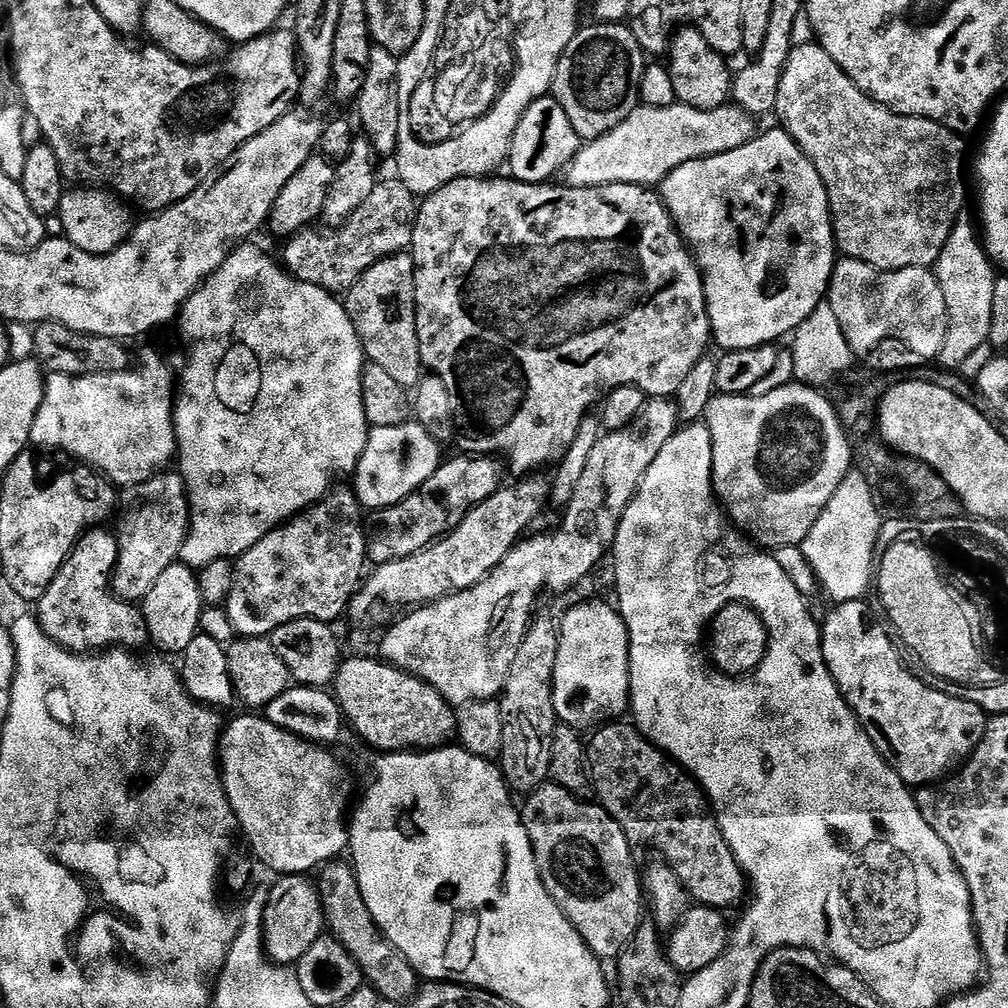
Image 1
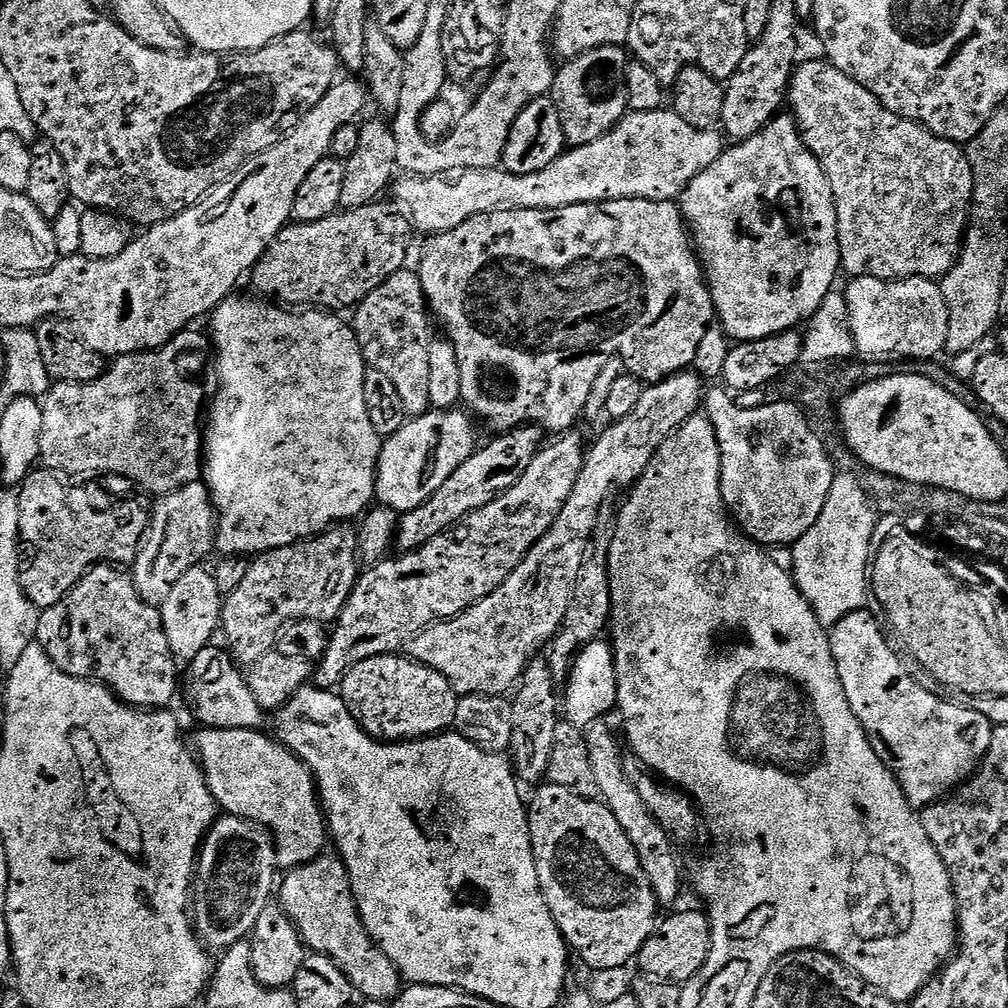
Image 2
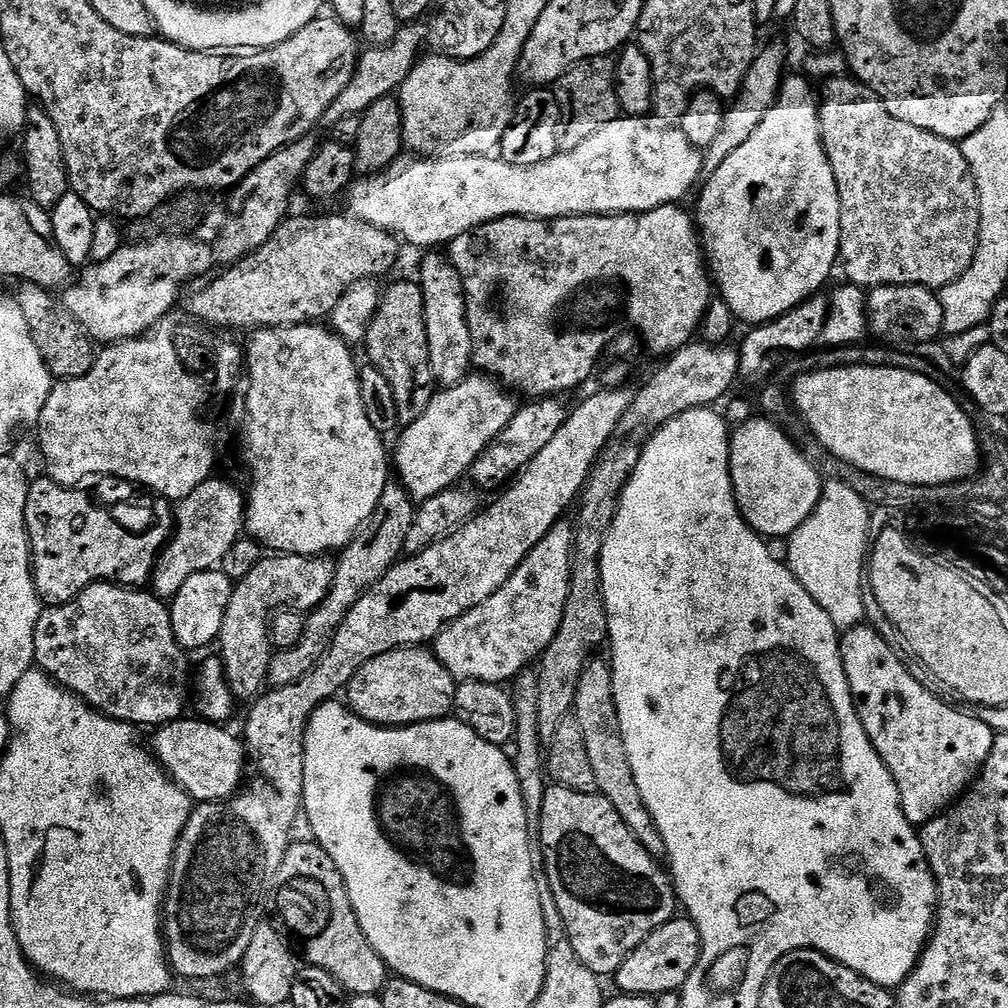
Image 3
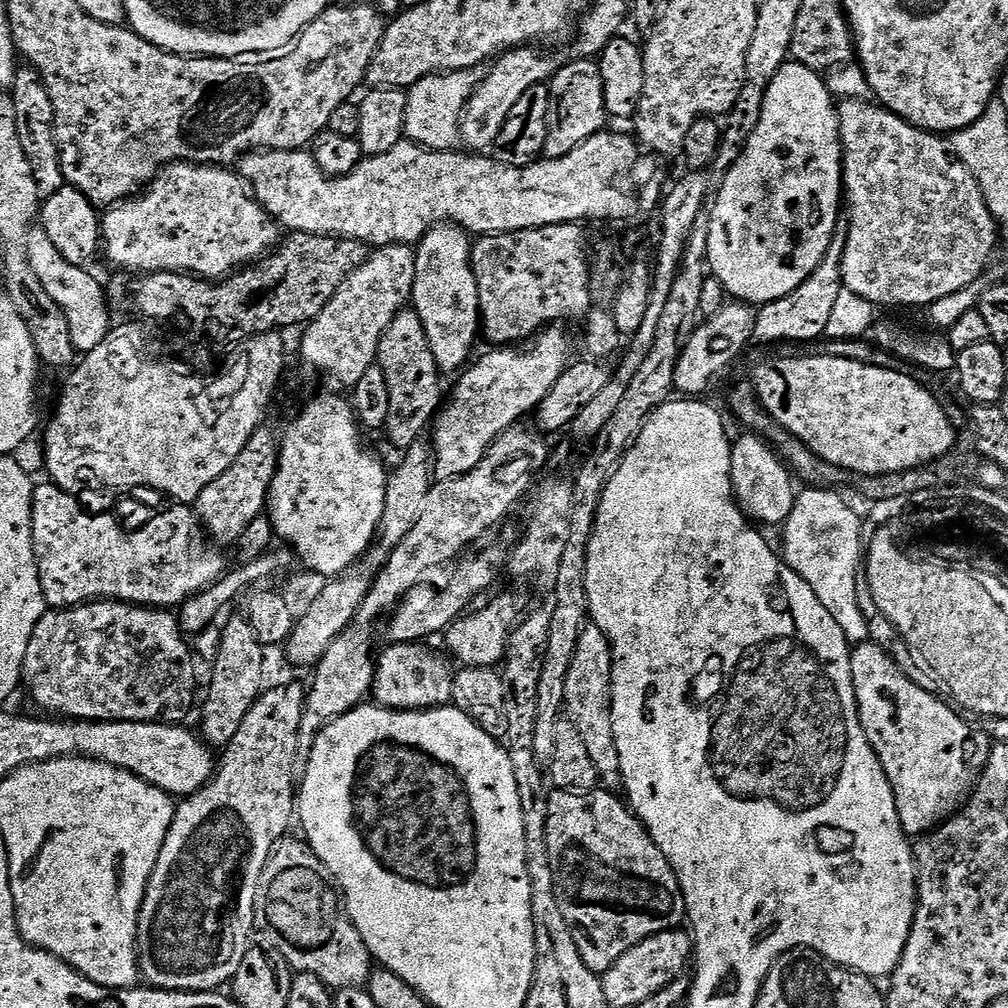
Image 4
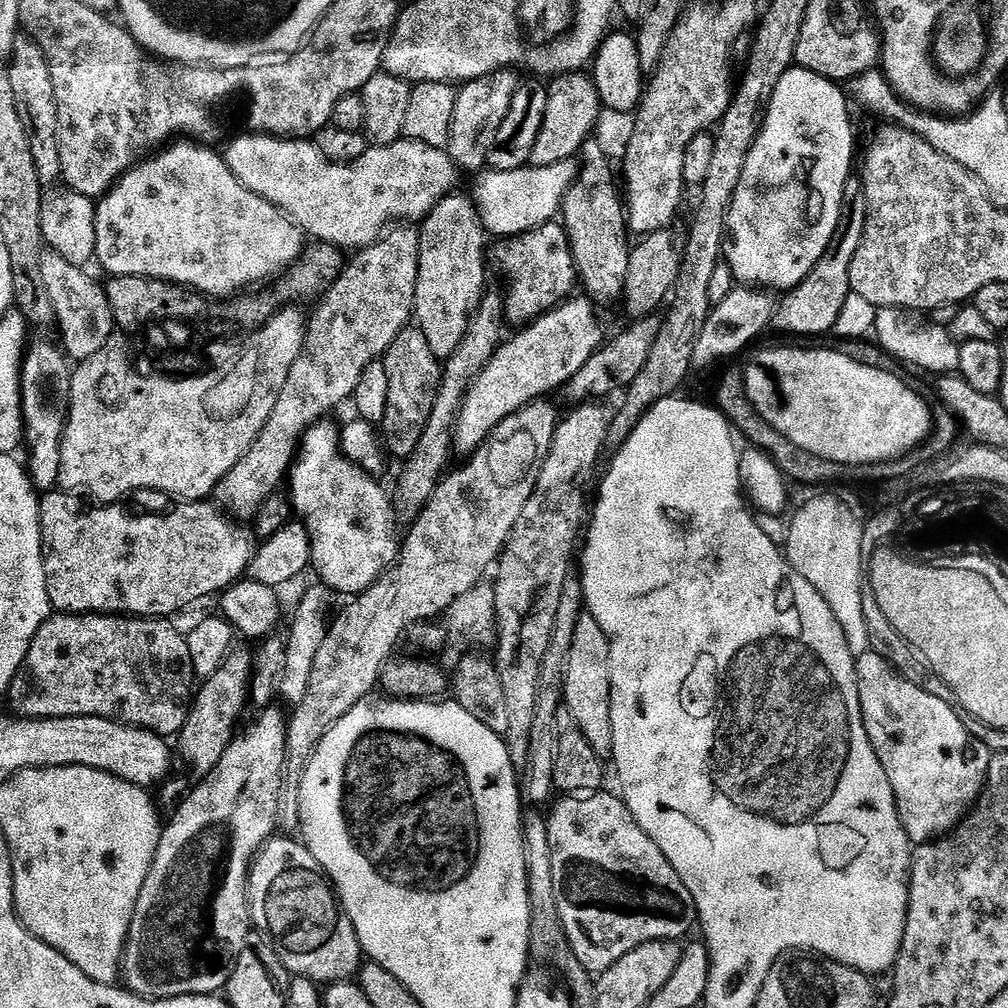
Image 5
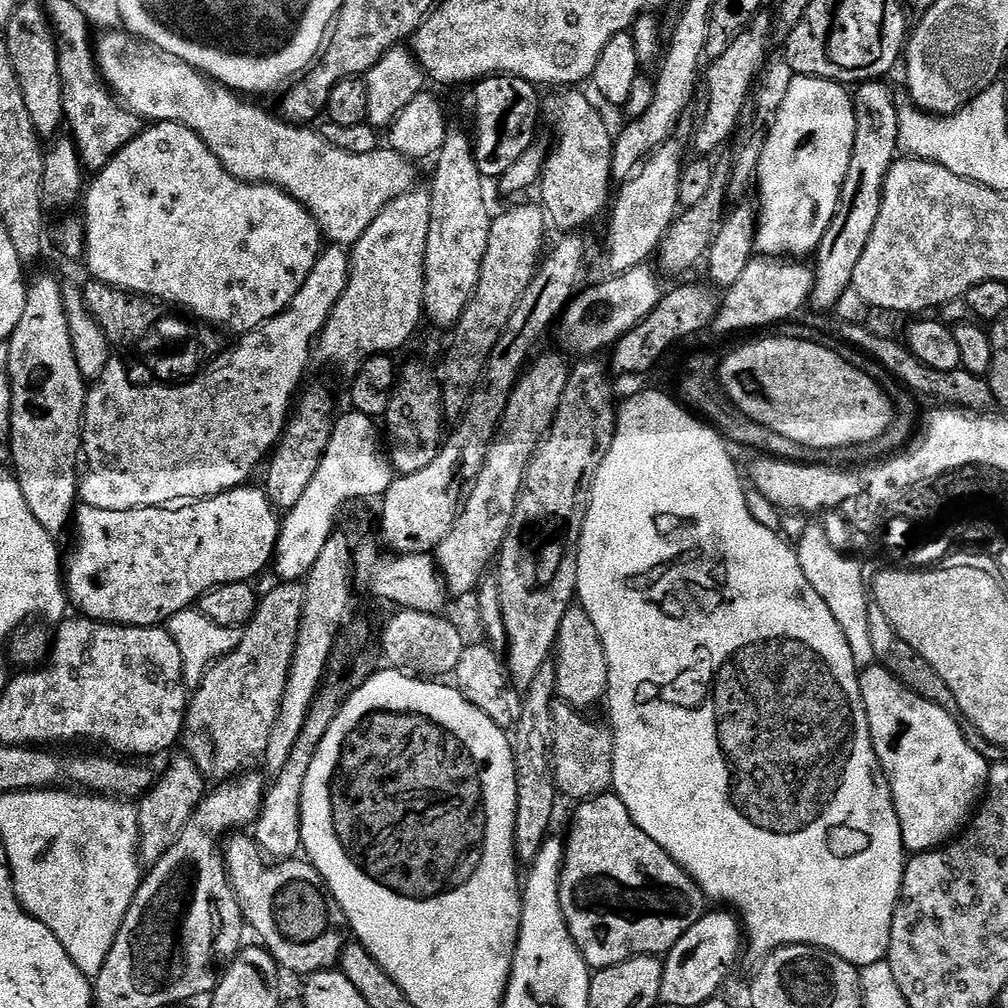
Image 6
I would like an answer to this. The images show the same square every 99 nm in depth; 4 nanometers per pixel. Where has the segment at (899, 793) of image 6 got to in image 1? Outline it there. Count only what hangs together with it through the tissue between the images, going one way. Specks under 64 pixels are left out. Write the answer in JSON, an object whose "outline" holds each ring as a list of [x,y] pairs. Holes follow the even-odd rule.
{"outline":[[[851,600],[835,605],[831,609],[833,612],[822,620],[820,641],[826,666],[842,698],[859,718],[864,733],[870,738],[870,742],[874,742],[878,754],[882,754],[882,758],[894,769],[898,778],[902,778],[902,782],[909,786],[937,783],[945,775],[943,772],[947,768],[955,769],[961,762],[967,761],[972,751],[980,745],[980,739],[988,728],[989,717],[978,706],[974,706],[974,702],[960,700],[957,696],[947,696],[939,687],[927,688],[900,661],[900,656],[892,645],[893,637],[889,629],[876,621],[877,609],[873,608],[864,600]]]}

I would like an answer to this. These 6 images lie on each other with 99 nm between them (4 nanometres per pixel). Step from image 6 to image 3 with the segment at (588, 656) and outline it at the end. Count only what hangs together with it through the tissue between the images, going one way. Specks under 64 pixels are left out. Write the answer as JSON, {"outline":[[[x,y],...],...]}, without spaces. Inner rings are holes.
{"outline":[[[593,658],[582,670],[582,678],[576,691],[574,719],[578,722],[578,726],[582,726],[582,739],[586,741],[586,754],[594,770],[597,793],[605,796],[610,806],[618,810],[622,822],[630,826],[634,838],[638,838],[638,842],[646,846],[650,855],[663,857],[665,850],[662,834],[658,834],[654,818],[650,818],[646,802],[642,802],[642,794],[638,794],[638,784],[634,782],[634,772],[630,770],[630,758],[626,758],[626,746],[622,742],[622,730],[618,722],[618,710],[612,689],[612,665],[607,659]]]}

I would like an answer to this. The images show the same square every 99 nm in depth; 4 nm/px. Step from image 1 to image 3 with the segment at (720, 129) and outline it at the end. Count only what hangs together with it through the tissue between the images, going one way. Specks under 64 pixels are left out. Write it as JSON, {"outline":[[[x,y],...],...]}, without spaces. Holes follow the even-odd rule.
{"outline":[[[618,118],[614,122],[606,122],[598,134],[590,134],[582,146],[574,146],[569,152],[557,151],[554,158],[546,162],[538,162],[538,166],[510,166],[507,162],[492,156],[463,156],[462,158],[442,158],[434,160],[431,158],[417,158],[412,154],[401,155],[400,159],[394,161],[386,170],[376,173],[374,176],[365,176],[357,179],[347,193],[347,211],[356,219],[366,222],[370,226],[378,226],[382,230],[392,233],[405,245],[413,244],[416,248],[428,248],[424,250],[436,250],[441,246],[451,244],[454,238],[466,234],[483,224],[489,224],[495,220],[505,220],[508,216],[523,216],[533,220],[557,220],[563,216],[610,216],[617,212],[649,212],[655,208],[661,208],[664,204],[679,205],[680,199],[691,190],[692,186],[701,179],[703,170],[703,155],[701,149],[693,146],[686,138],[686,134],[680,132],[676,126],[661,126],[659,123],[651,122],[644,118]]]}

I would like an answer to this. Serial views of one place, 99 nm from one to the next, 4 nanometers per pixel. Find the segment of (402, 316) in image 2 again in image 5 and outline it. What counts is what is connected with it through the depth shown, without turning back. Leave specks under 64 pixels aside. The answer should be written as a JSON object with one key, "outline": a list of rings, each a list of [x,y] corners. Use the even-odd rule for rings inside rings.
{"outline":[[[409,326],[400,332],[382,359],[390,378],[390,394],[386,398],[386,414],[382,425],[382,444],[389,457],[397,456],[397,461],[403,462],[418,450],[418,442],[422,442],[422,434],[426,431],[426,422],[430,422],[434,398],[438,398],[440,389],[442,361],[436,357],[434,350],[430,350],[426,334],[422,334],[416,326]]]}

